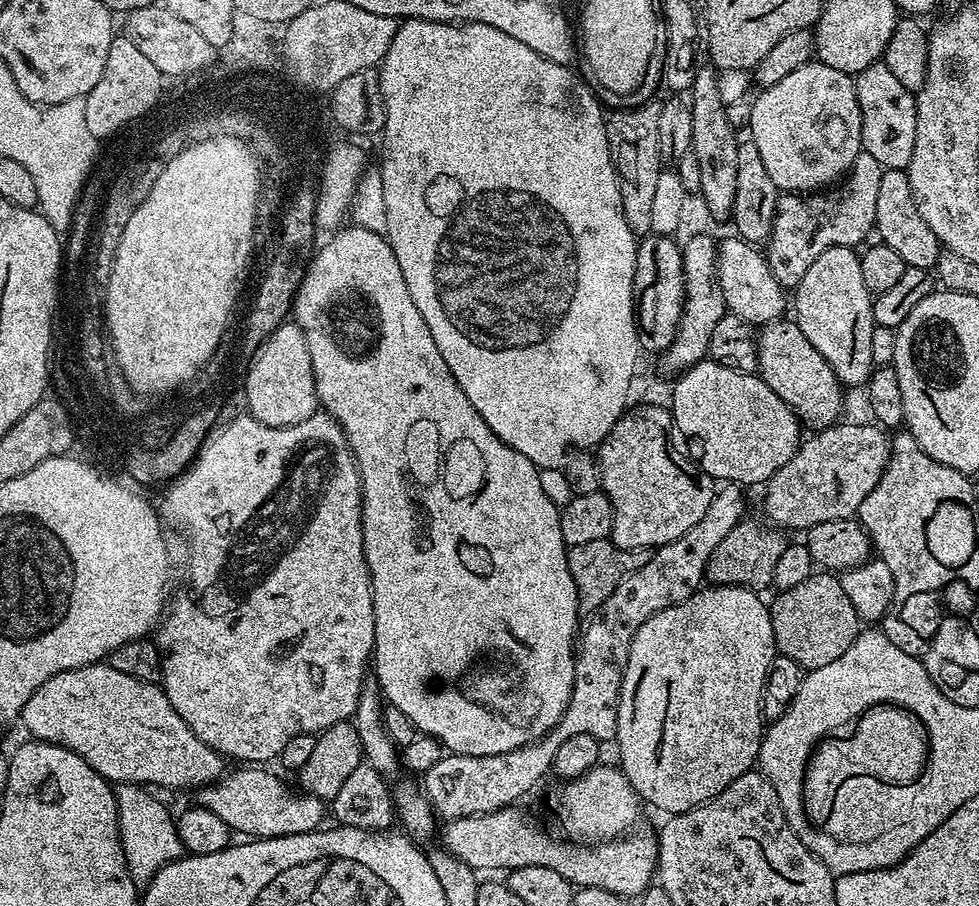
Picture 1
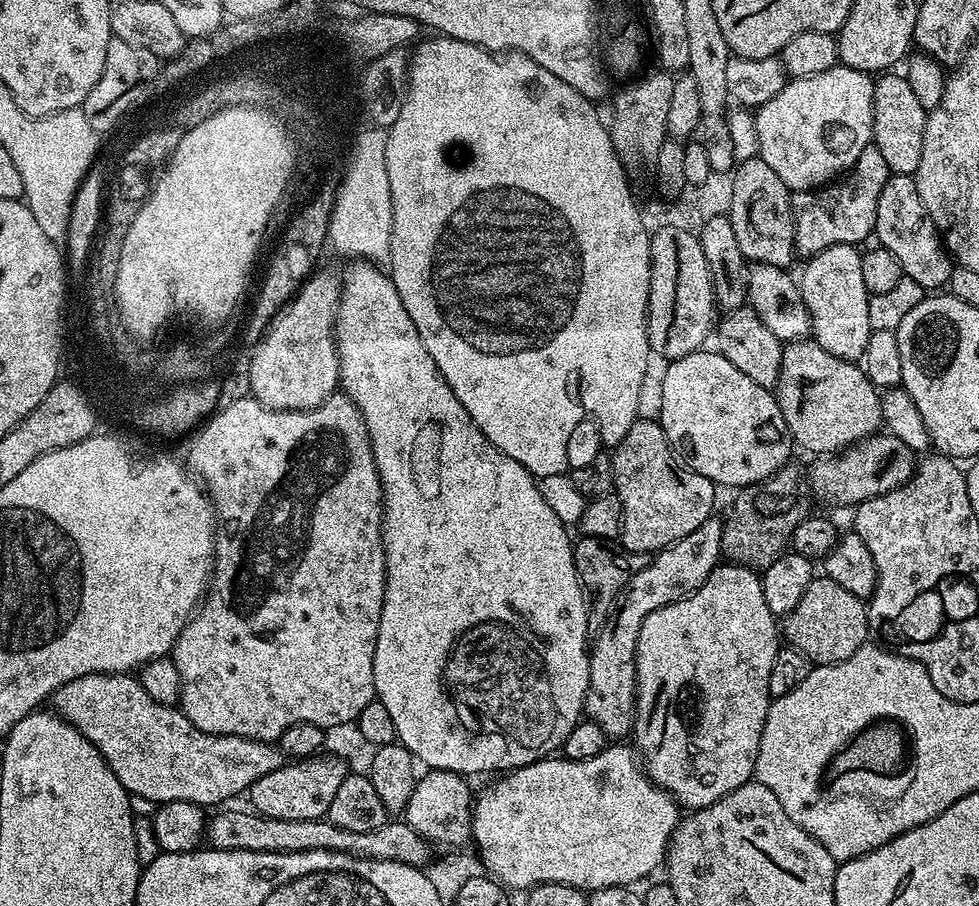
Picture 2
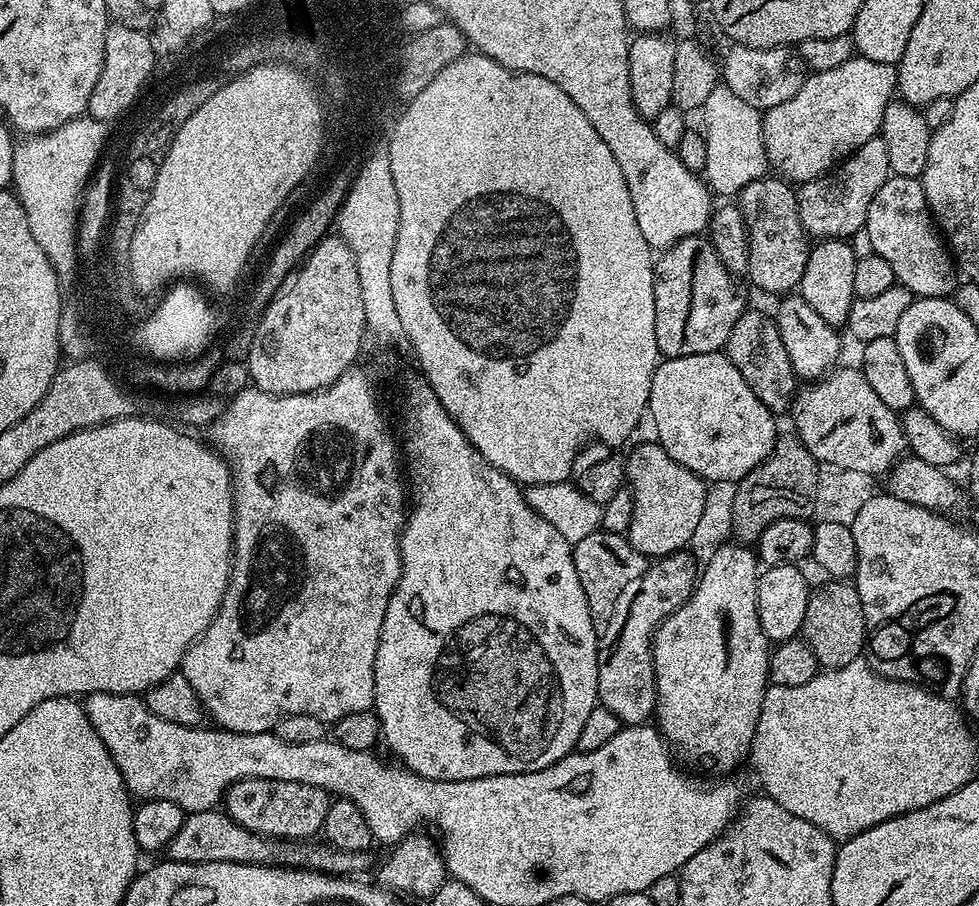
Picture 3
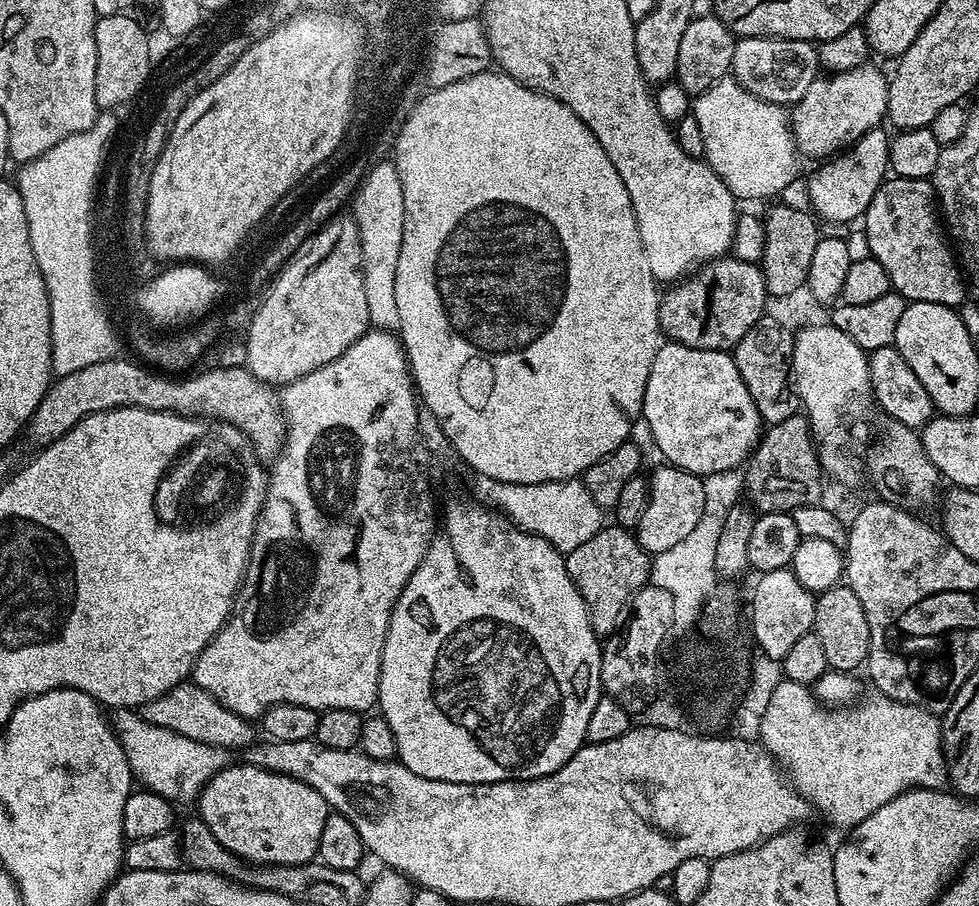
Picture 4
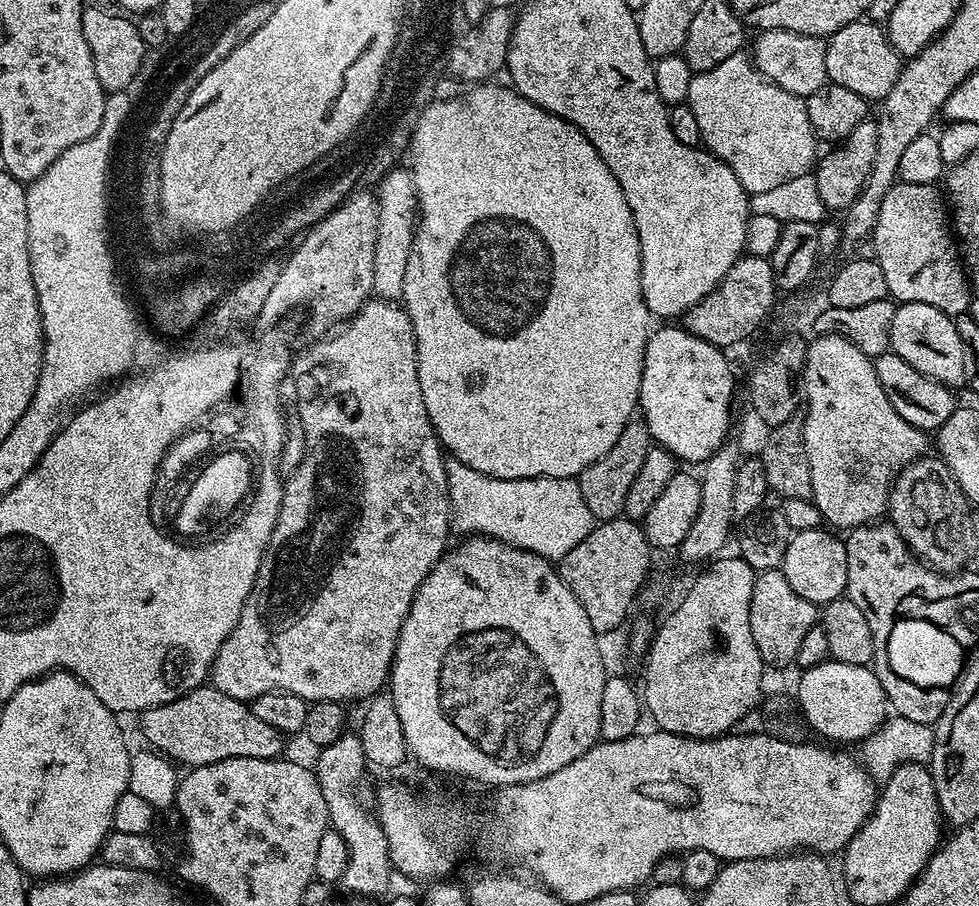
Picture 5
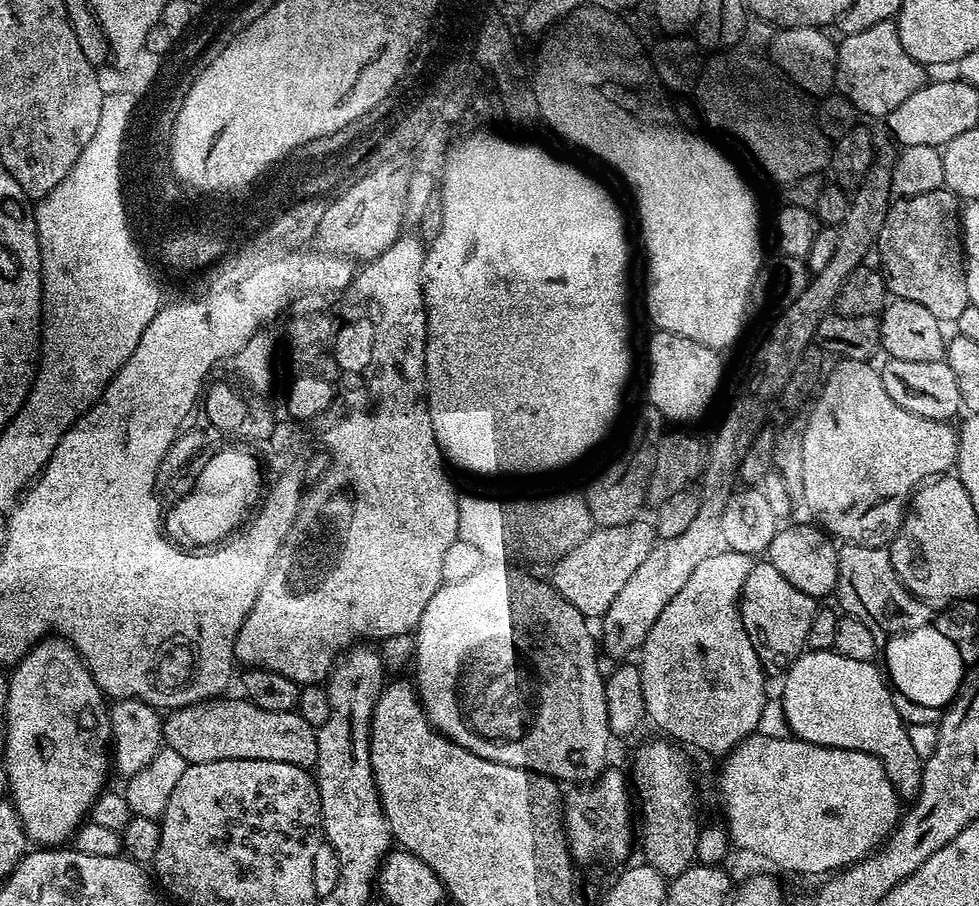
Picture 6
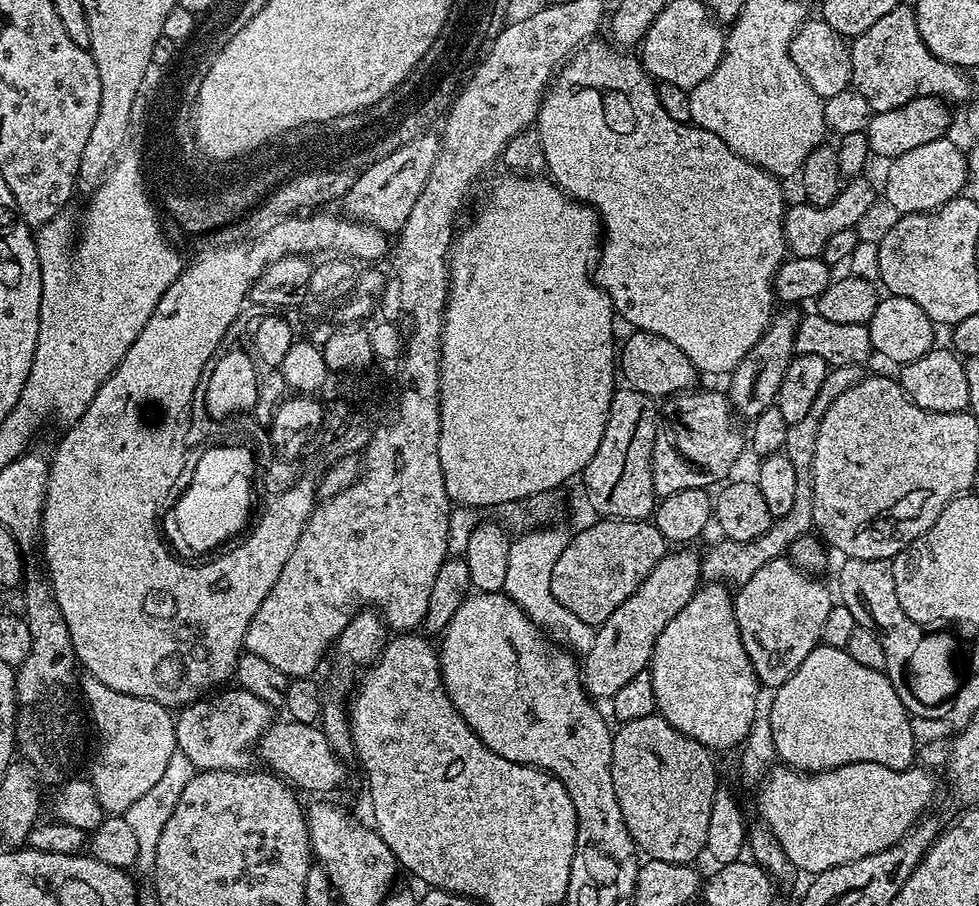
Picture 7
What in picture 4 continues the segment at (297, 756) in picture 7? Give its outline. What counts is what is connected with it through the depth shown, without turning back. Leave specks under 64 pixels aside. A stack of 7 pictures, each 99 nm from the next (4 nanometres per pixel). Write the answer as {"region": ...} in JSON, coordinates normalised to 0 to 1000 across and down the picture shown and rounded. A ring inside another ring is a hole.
{"region":[[[189,753],[178,757],[170,766],[143,778],[143,791],[157,801],[165,801],[176,806],[178,810],[186,810],[186,815],[198,815],[198,819],[206,819],[210,823],[248,828],[258,820],[257,804],[252,794],[239,784],[227,779],[223,770],[219,770],[210,762],[206,762],[199,753]]]}

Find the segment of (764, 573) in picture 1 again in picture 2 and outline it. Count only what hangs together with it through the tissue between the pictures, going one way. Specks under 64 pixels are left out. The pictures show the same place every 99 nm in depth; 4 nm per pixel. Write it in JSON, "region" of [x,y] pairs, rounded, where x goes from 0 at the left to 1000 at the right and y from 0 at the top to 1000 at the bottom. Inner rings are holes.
{"region":[[[812,510],[802,512],[790,525],[778,532],[755,540],[743,557],[744,571],[739,571],[737,574],[740,584],[737,585],[735,608],[739,617],[773,629],[785,627],[796,614],[801,613],[806,604],[811,585],[830,564],[828,551],[830,552],[830,549],[827,546],[827,534],[823,529],[822,518],[820,521]]]}

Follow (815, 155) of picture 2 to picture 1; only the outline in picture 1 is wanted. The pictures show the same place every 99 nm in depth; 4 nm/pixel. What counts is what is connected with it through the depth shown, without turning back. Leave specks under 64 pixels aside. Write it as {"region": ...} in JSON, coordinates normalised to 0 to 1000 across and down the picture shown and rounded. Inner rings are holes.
{"region":[[[826,68],[815,73],[815,77],[810,77],[808,82],[803,82],[803,86],[799,86],[799,91],[791,91],[791,95],[779,98],[775,103],[777,106],[773,110],[767,111],[768,125],[766,126],[766,152],[778,172],[779,182],[782,183],[782,190],[787,192],[787,198],[791,201],[791,205],[801,214],[828,214],[835,210],[845,209],[847,205],[853,204],[870,184],[872,174],[876,174],[876,170],[880,167],[878,158],[880,157],[880,126],[876,121],[876,108],[874,107],[874,95],[871,85],[860,77],[852,77],[852,73],[844,73],[837,68]]]}

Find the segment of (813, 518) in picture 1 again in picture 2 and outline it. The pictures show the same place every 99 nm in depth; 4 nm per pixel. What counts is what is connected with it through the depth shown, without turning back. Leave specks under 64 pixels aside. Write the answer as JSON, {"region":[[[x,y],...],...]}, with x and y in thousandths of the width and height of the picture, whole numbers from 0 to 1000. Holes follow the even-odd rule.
{"region":[[[896,479],[860,499],[835,508],[838,509],[830,514],[829,521],[827,517],[828,542],[835,549],[843,547],[846,552],[873,558],[922,536],[936,520],[938,503],[930,497],[930,492],[925,492],[925,488],[917,488],[917,483],[906,479]]]}

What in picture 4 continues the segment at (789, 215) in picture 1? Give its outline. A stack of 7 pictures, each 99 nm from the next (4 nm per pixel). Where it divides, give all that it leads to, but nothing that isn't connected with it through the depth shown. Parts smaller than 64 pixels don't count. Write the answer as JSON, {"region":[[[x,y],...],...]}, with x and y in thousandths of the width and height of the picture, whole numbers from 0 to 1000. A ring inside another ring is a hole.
{"region":[[[903,139],[890,141],[885,148],[871,155],[869,160],[857,170],[843,175],[839,180],[842,182],[830,194],[824,195],[827,230],[839,244],[866,247],[869,243],[877,244],[882,240],[893,214],[909,190],[907,183],[909,149],[907,150],[906,145],[908,146],[908,142]]]}

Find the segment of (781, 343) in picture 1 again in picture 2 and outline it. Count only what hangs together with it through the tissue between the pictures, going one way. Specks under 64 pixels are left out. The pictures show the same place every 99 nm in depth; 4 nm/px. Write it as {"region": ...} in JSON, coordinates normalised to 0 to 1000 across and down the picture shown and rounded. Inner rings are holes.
{"region":[[[828,373],[801,380],[791,436],[812,493],[838,499],[834,501],[853,501],[869,494],[896,480],[903,466],[899,433],[885,417],[882,405],[840,386]]]}

